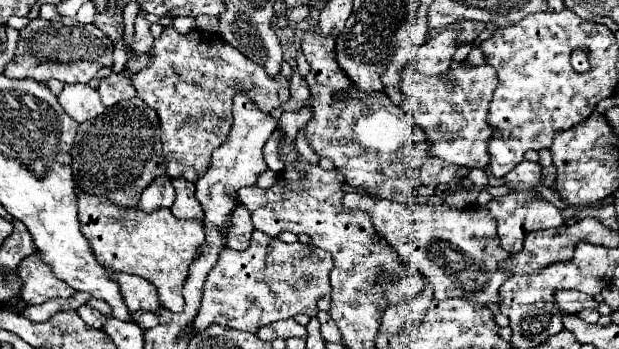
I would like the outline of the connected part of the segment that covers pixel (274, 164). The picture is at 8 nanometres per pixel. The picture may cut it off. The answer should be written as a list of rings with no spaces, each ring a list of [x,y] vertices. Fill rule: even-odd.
[[[276,130],[276,132],[270,136],[270,140],[266,142],[266,146],[264,146],[266,164],[268,164],[268,168],[274,170],[274,172],[280,172],[280,170],[284,168],[284,158],[282,158],[282,154],[280,154],[282,134],[284,134],[282,130]]]

